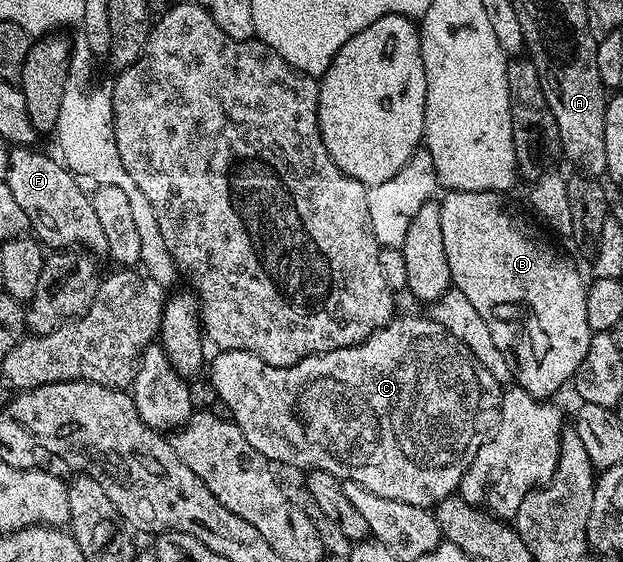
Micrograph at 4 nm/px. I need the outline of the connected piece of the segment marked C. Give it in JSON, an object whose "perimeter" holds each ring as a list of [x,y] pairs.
{"perimeter":[[[393,316],[391,323],[371,333],[362,343],[351,345],[345,349],[319,353],[286,367],[267,365],[262,359],[258,359],[258,355],[254,355],[250,351],[225,349],[217,352],[215,354],[217,357],[213,361],[211,358],[210,361],[210,369],[212,365],[210,379],[214,383],[214,391],[217,398],[226,402],[230,407],[232,420],[240,428],[242,435],[246,435],[250,447],[254,447],[254,451],[258,451],[262,456],[268,458],[269,462],[281,461],[284,465],[297,465],[298,468],[304,469],[303,471],[321,469],[330,475],[339,477],[341,482],[358,483],[362,487],[366,487],[366,491],[374,491],[374,495],[382,495],[382,499],[394,499],[402,503],[417,505],[423,509],[435,507],[459,490],[462,475],[468,470],[470,463],[481,456],[483,449],[480,448],[484,445],[484,436],[487,433],[489,436],[493,432],[500,416],[502,387],[496,382],[494,375],[490,375],[490,371],[486,371],[486,367],[482,367],[482,363],[478,363],[476,356],[458,338],[450,335],[450,331],[446,331],[446,327],[433,321],[431,316],[400,316]]]}

